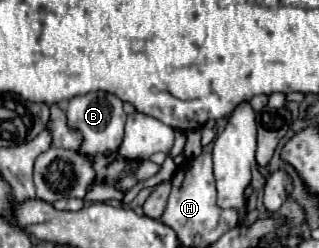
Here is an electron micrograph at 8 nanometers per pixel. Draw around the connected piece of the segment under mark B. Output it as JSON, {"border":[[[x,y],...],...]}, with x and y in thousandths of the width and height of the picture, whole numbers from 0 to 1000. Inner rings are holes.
{"border":[[[301,367],[301,375],[270,375],[219,399],[207,431],[207,480],[213,480],[213,512],[257,544],[257,585],[245,593],[257,625],[282,625],[282,633],[351,625],[370,609],[389,560],[395,456],[382,448],[382,407],[351,375]]]}

